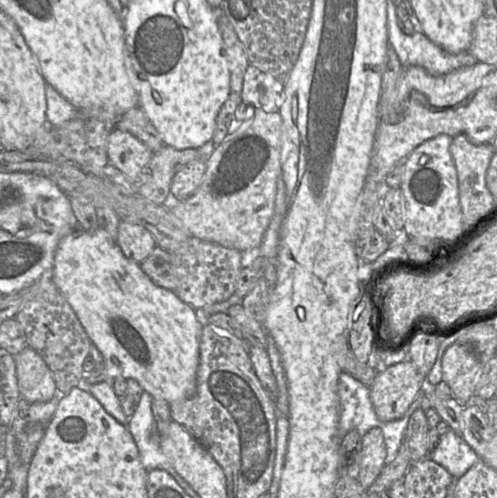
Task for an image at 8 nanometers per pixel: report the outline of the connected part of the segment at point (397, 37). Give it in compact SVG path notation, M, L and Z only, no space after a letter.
M393 2L387 4L387 28L389 45L403 67L419 66L432 75L444 75L478 62L469 53L446 52L420 30L412 35L404 34Z

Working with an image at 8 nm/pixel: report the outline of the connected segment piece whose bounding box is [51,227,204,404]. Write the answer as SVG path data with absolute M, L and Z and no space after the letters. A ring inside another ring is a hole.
M77 227L69 232L58 244L51 272L54 285L71 305L92 344L104 358L104 371L84 372L83 380L92 386L100 382L113 384L116 378L134 379L153 398L163 399L169 404L194 394L204 326L196 309L174 292L157 286L138 263L124 256L107 231L98 228L88 232Z

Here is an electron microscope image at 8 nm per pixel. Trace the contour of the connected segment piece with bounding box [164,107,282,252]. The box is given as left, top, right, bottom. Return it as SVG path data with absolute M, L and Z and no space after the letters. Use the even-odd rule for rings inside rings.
M254 107L254 116L252 123L241 133L228 141L216 146L212 154L206 159L206 171L203 180L198 189L186 200L178 201L172 195L168 197L164 206L171 210L173 215L180 221L185 230L190 236L198 238L203 241L216 243L224 247L234 248L241 252L250 250L260 246L264 238L265 232L269 227L271 219L274 215L275 201L277 193L277 183L281 176L281 129L282 129L282 117L279 111L266 112L259 107Z

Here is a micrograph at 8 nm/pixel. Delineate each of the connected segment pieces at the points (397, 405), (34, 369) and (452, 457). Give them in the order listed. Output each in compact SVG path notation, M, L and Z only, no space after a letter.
M410 359L378 372L370 387L370 399L382 422L400 419L426 389L426 377Z
M30 346L14 356L21 398L30 404L50 401L57 392L53 374Z
M451 429L440 437L437 447L426 458L443 466L454 478L461 477L480 460L463 438Z

